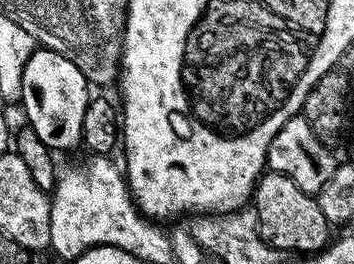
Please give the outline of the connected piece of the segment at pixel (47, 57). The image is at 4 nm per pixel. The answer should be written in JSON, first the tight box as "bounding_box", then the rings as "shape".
{"bounding_box":[19,46,89,150],"shape":[[[39,46],[35,53],[25,62],[21,74],[19,96],[23,100],[23,112],[27,115],[26,123],[53,150],[59,148],[79,148],[83,131],[81,122],[85,118],[85,106],[89,99],[87,79],[61,54]]]}

